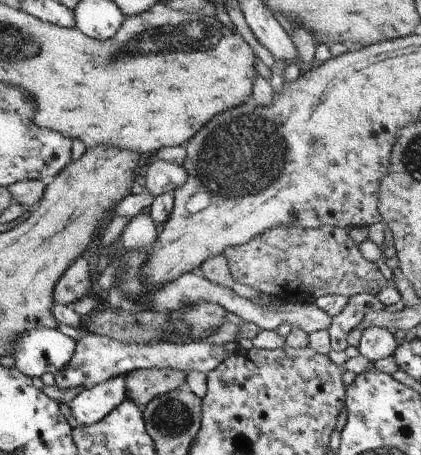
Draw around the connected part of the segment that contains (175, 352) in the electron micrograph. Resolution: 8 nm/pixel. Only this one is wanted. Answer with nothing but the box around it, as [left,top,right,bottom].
[53,333,228,390]

